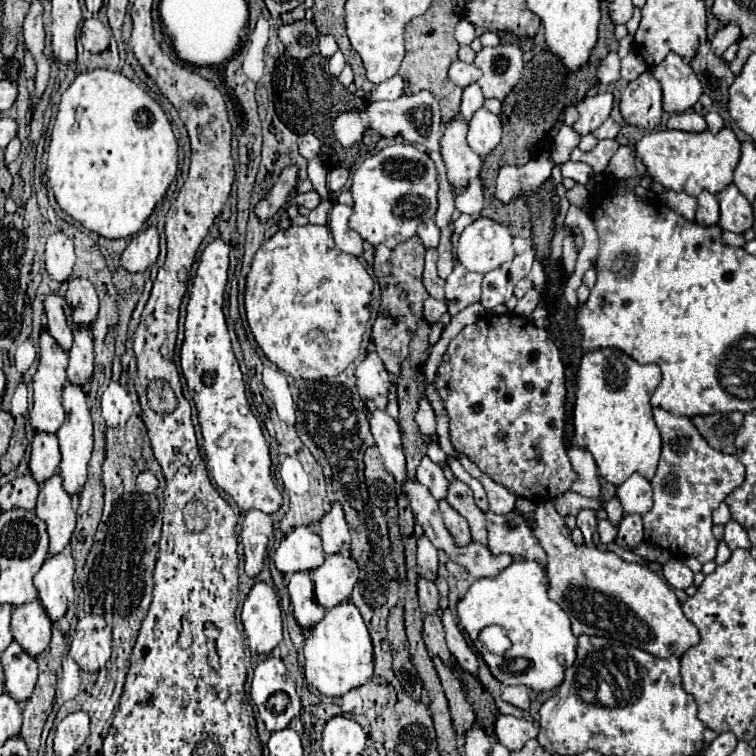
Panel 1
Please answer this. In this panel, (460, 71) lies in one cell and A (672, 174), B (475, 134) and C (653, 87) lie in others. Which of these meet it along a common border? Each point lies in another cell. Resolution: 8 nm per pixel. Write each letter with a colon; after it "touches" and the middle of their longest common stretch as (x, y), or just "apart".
A: apart
B: apart
C: apart

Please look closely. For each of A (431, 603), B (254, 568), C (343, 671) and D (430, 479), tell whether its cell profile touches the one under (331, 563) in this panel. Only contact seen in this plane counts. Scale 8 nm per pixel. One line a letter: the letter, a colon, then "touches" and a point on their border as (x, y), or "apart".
A: apart
B: apart
C: touches (337, 603)
D: apart

